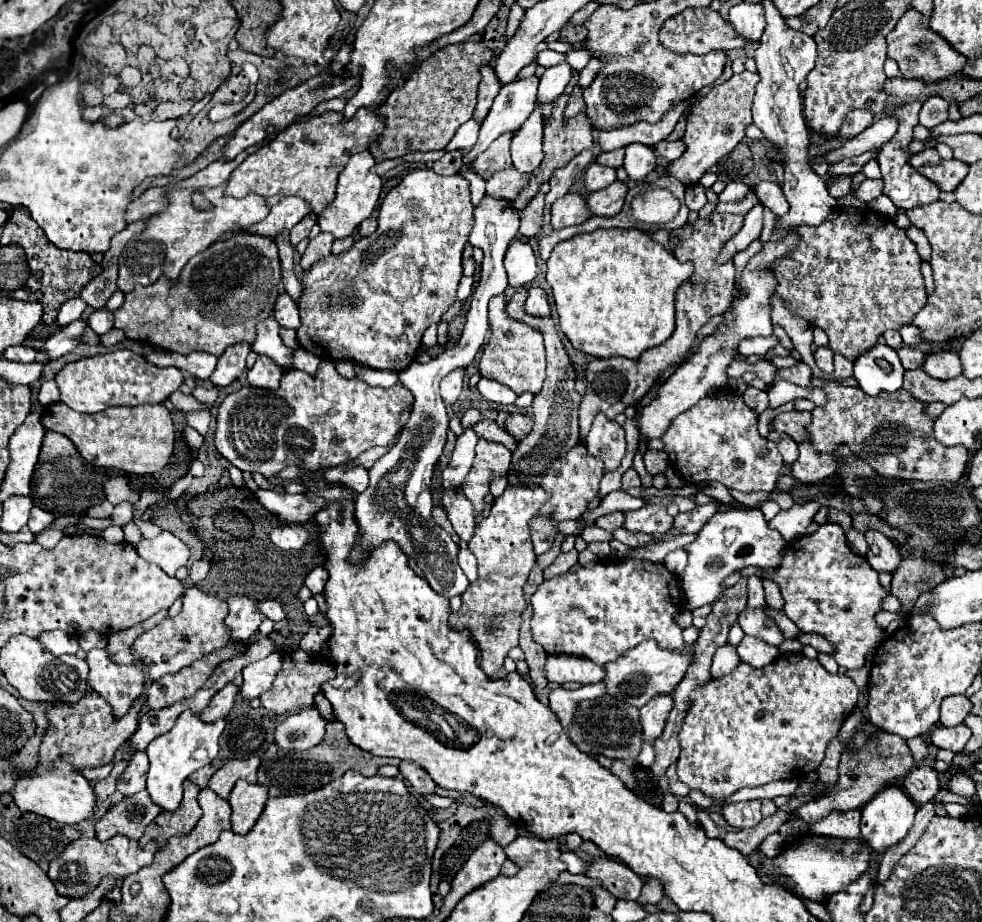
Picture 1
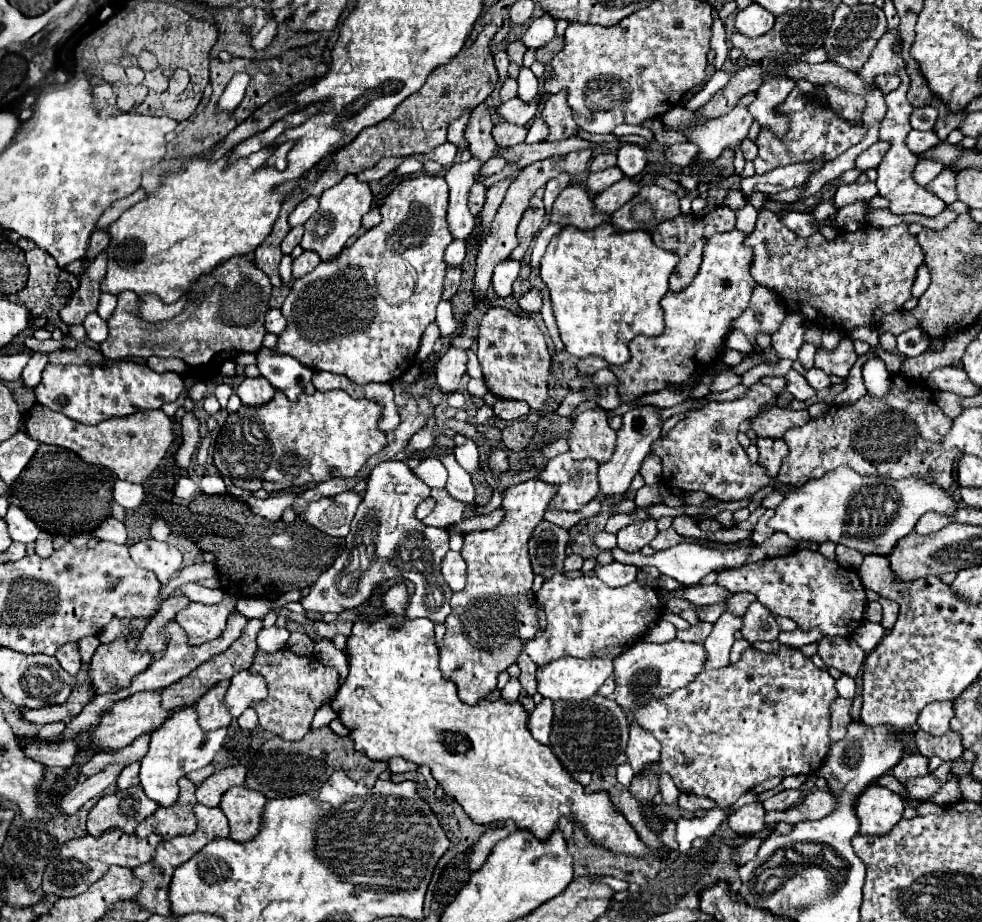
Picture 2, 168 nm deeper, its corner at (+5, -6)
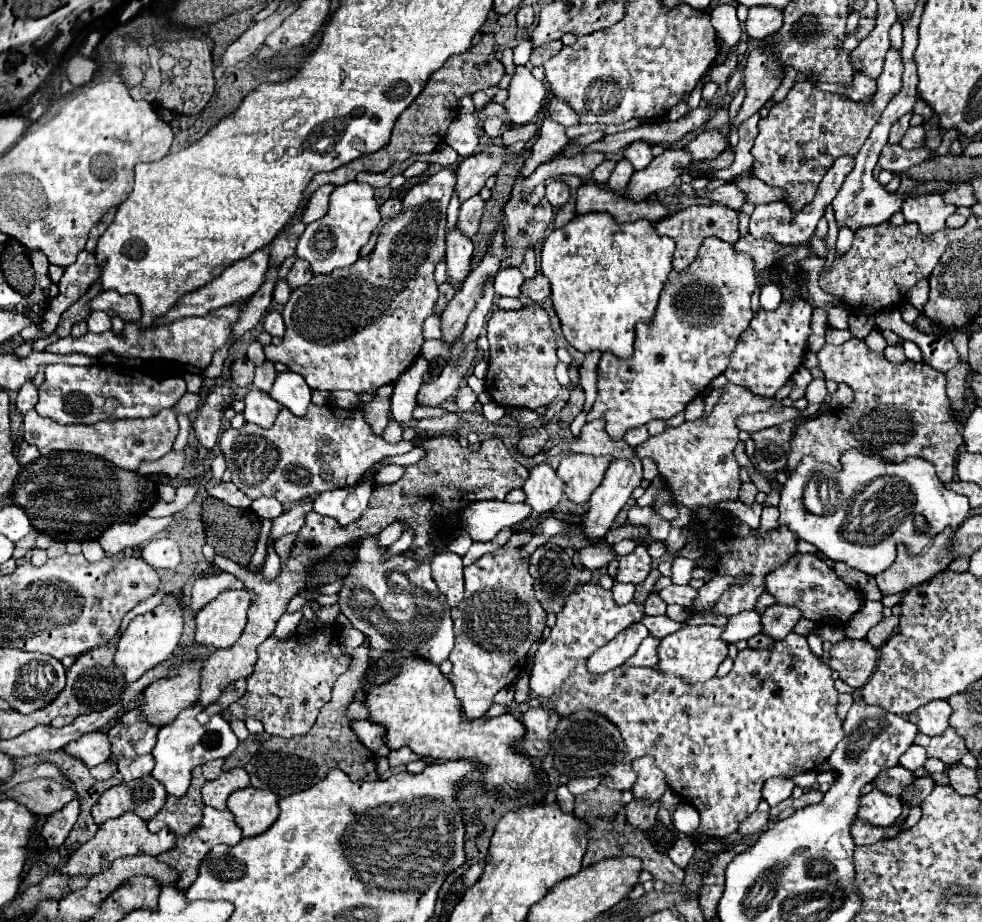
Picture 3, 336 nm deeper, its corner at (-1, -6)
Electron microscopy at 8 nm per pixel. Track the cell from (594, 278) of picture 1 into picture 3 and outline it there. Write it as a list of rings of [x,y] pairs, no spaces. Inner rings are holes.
[[[590,212],[576,216],[562,228],[552,230],[542,244],[540,270],[550,280],[550,298],[560,318],[564,338],[580,352],[600,350],[612,352],[618,358],[630,358],[634,344],[634,324],[646,322],[654,316],[660,290],[672,270],[672,254],[674,240],[658,236],[654,224],[648,220],[618,224],[610,214]]]

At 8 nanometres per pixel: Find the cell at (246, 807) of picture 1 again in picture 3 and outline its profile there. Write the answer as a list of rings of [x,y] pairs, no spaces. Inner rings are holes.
[[[252,786],[232,792],[228,808],[236,816],[236,824],[246,838],[266,832],[280,814],[278,796],[270,790],[258,790]]]

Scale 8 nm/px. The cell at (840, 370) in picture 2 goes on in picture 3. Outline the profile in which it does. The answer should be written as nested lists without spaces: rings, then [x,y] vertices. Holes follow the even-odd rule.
[[[850,338],[840,346],[824,344],[818,352],[824,378],[835,382],[848,382],[854,390],[850,406],[838,412],[820,414],[802,420],[794,430],[792,452],[788,458],[788,472],[800,464],[806,454],[818,456],[822,462],[838,468],[838,456],[848,448],[872,452],[890,462],[902,462],[908,456],[920,456],[936,466],[940,482],[954,478],[954,462],[962,438],[956,428],[954,412],[946,396],[946,374],[930,368],[924,362],[906,360],[892,364],[882,352],[872,352],[862,340]],[[888,424],[896,424],[890,428]]]

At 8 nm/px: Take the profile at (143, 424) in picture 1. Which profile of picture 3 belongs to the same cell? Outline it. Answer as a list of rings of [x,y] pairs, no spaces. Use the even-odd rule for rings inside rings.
[[[172,408],[162,410],[150,418],[106,420],[106,422],[98,422],[92,426],[60,426],[58,422],[50,418],[38,416],[34,410],[24,414],[24,440],[36,446],[42,456],[48,456],[50,452],[60,452],[60,450],[86,452],[86,454],[106,458],[124,470],[136,470],[140,462],[144,460],[154,462],[166,456],[172,450],[176,436],[178,436],[178,422],[176,422],[176,414]]]

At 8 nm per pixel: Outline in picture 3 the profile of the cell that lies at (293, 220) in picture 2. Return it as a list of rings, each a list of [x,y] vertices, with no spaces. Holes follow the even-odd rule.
[[[326,184],[326,186],[318,188],[318,190],[312,194],[312,198],[310,198],[310,202],[308,202],[308,208],[306,208],[304,216],[302,216],[302,222],[304,222],[304,224],[316,222],[318,218],[322,218],[322,216],[328,212],[328,198],[330,198],[330,194],[332,194],[334,188],[336,188],[334,184]]]

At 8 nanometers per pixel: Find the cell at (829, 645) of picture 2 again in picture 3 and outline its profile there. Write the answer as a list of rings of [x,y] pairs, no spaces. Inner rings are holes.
[[[842,640],[836,642],[828,652],[822,654],[826,666],[830,666],[838,676],[852,688],[862,688],[872,676],[878,652],[866,640]]]

